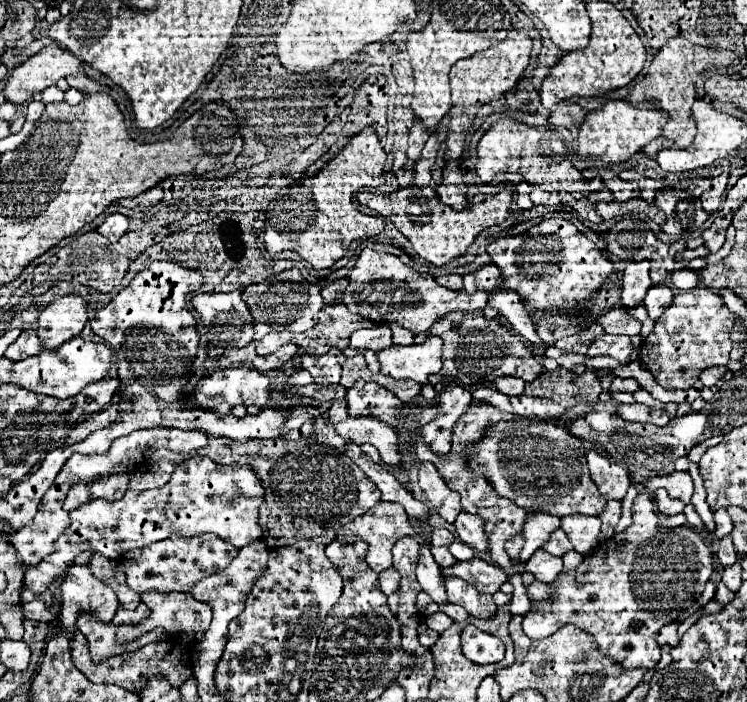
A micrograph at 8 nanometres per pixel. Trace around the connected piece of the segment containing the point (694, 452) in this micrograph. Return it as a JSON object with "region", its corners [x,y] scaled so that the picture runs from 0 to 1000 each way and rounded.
{"region":[[[954,621],[954,624],[949,624],[949,627],[944,627],[944,630],[936,630],[933,635],[928,635],[925,638],[925,644],[922,644],[922,652],[928,655],[928,658],[933,658],[938,650],[941,650],[941,644],[946,641],[946,638],[952,638],[952,635],[957,635],[960,630],[965,630],[965,621]]]}

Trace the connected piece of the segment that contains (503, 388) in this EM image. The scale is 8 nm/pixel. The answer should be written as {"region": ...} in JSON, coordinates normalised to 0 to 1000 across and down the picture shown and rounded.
{"region":[[[668,536],[668,538],[663,538],[663,550],[671,561],[695,564],[695,561],[700,561],[703,544],[697,538],[689,538],[689,536]]]}

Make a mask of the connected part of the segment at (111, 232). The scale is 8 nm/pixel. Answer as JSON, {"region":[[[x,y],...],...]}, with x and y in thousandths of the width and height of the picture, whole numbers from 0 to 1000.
{"region":[[[165,305],[141,308],[141,313],[130,325],[130,330],[135,330],[141,339],[146,339],[146,345],[157,345],[170,330],[170,308],[165,308]]]}

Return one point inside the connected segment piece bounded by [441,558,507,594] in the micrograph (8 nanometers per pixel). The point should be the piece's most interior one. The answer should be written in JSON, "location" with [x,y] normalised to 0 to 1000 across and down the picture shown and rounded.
{"location":[652,823]}

